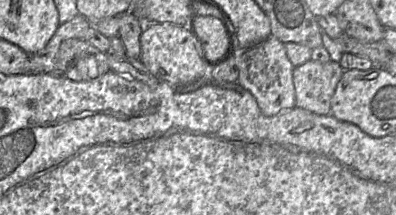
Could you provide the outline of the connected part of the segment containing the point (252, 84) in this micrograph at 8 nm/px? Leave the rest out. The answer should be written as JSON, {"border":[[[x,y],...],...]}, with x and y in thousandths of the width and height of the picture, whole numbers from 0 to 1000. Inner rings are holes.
{"border":[[[692,172],[616,233],[601,256],[604,353],[598,386],[644,456],[664,535],[687,544],[745,498],[740,391],[742,307],[730,284],[720,214]]]}

